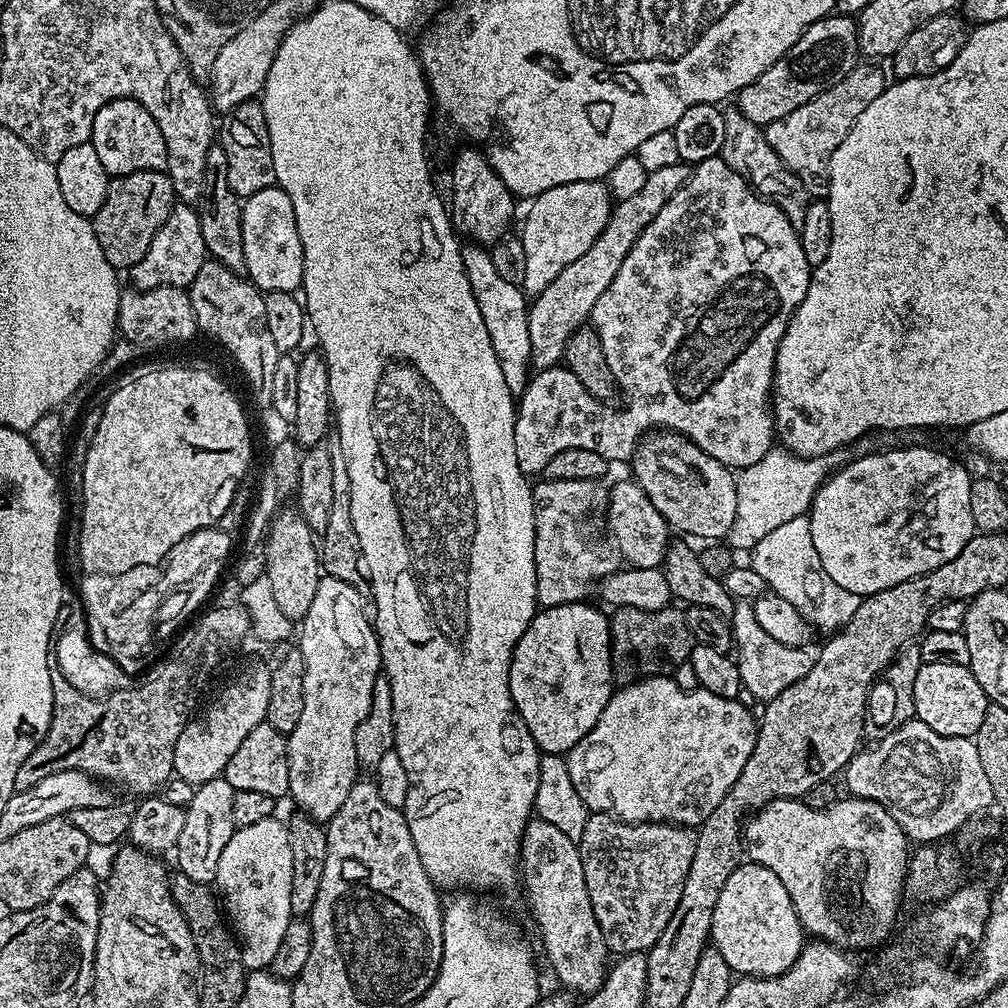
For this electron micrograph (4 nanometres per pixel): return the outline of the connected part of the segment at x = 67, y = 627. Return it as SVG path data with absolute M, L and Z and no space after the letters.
M72 592L63 596L62 606L58 610L55 626L51 634L52 644L48 647L47 664L56 660L56 672L68 680L68 688L80 696L80 700L92 700L92 704L104 704L104 700L112 700L112 696L120 696L120 692L136 692L133 688L134 678L127 676L121 665L101 654L93 647L89 638L88 619L84 612L83 601Z

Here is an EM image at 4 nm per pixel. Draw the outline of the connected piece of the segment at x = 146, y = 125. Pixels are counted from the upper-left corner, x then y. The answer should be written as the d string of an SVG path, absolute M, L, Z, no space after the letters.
M114 100L111 104L102 106L102 110L98 110L98 114L94 118L90 142L94 146L94 150L98 150L98 158L101 160L102 166L106 166L109 177L125 176L142 170L162 172L168 166L166 142L160 137L158 122L154 122L152 115L136 100Z

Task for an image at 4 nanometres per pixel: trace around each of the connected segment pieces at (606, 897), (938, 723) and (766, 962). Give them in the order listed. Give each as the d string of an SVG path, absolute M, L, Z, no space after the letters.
M593 812L589 815L585 824L585 832L578 843L583 873L586 878L586 889L589 891L590 903L594 908L594 917L598 920L598 926L602 930L602 938L608 947L609 953L627 954L629 952L647 953L648 949L653 948L662 934L666 930L666 922L678 910L678 902L682 898L682 890L686 882L687 875L690 874L690 864L694 862L694 846L696 845L696 832L691 828L682 828L678 824L625 824L622 820L613 820L605 812Z
M950 662L921 664L912 693L915 719L926 722L934 734L950 738L975 737L990 703L982 686L978 686L978 678L974 678L968 666L950 666Z
M744 862L726 878L726 886L722 886L722 894L718 894L710 940L722 958L726 958L733 973L781 976L800 957L806 933L786 886L782 886L782 878L778 878L774 870L766 870L766 866Z

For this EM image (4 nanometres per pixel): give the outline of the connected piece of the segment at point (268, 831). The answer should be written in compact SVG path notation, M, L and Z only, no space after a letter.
M279 818L242 826L232 833L218 862L214 884L230 927L242 945L240 953L247 971L271 969L274 954L286 938L286 926L294 918L290 910L291 837L287 823Z

